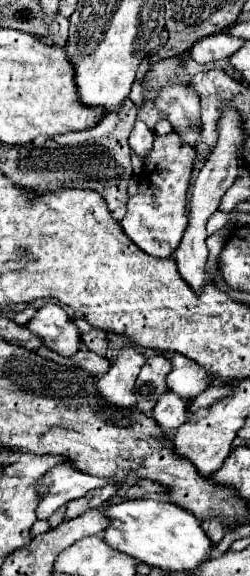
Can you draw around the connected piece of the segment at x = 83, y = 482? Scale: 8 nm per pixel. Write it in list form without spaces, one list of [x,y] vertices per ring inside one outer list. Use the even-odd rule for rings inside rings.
[[[62,462],[62,464],[54,466],[40,480],[42,498],[36,508],[36,516],[38,516],[38,520],[48,520],[56,508],[68,504],[70,500],[82,498],[86,492],[90,492],[94,488],[102,488],[106,484],[108,484],[108,480],[84,474],[76,468],[72,468],[72,464]]]

